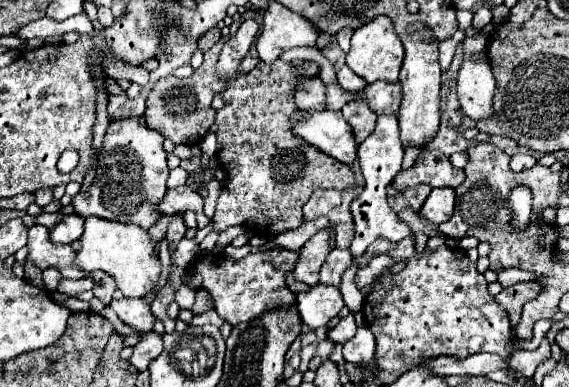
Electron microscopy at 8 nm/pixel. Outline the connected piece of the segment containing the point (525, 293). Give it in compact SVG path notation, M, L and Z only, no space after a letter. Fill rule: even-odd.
M518 282L518 284L514 284L514 286L504 288L504 290L496 296L496 302L508 312L512 326L516 326L516 324L518 324L518 318L520 318L522 306L524 306L528 300L536 298L540 292L542 292L542 284L540 284L540 282Z

